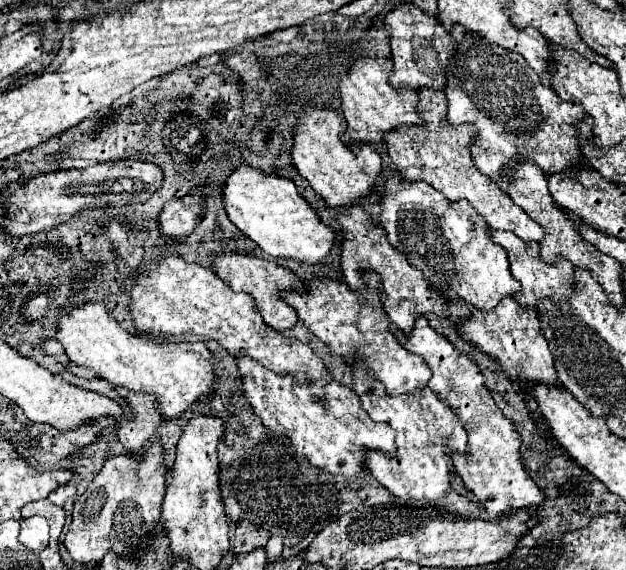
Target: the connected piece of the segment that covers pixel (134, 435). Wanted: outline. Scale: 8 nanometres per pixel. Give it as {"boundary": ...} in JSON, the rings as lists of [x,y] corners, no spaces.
{"boundary":[[[115,386],[115,390],[133,412],[133,418],[117,422],[119,442],[129,448],[131,454],[141,454],[143,448],[155,438],[155,430],[161,424],[161,414],[153,406],[155,396],[147,396],[145,392],[131,392],[119,386]]]}

